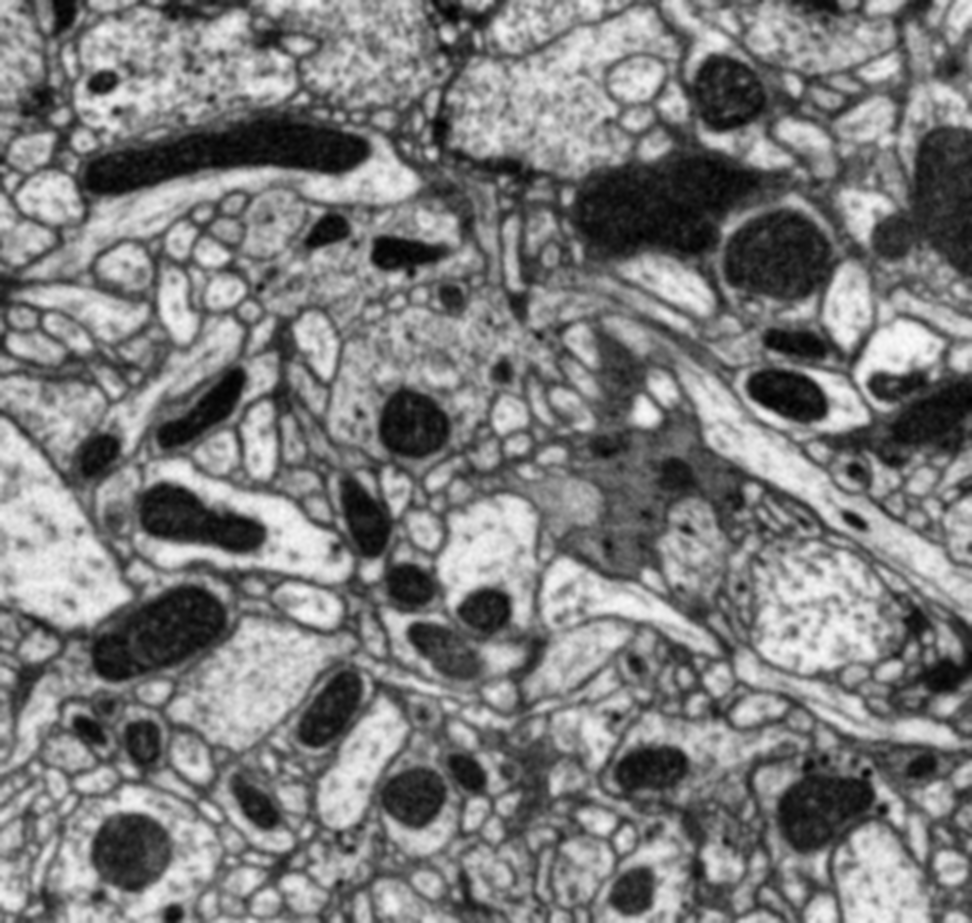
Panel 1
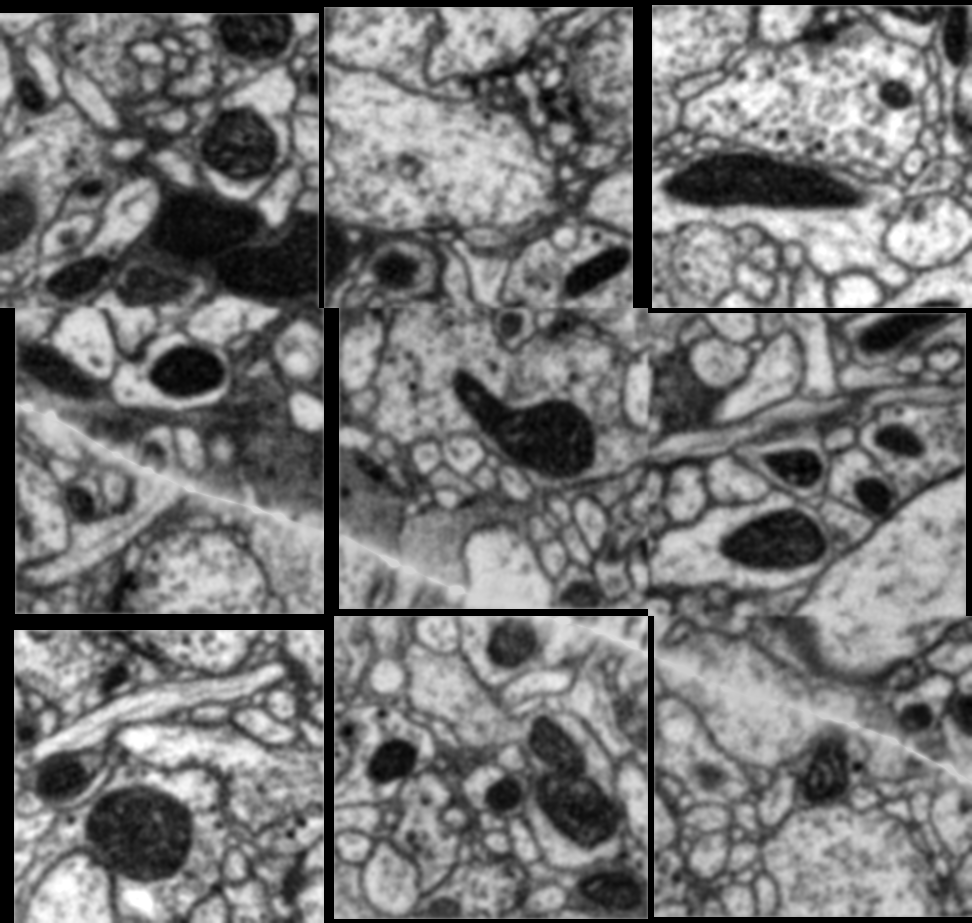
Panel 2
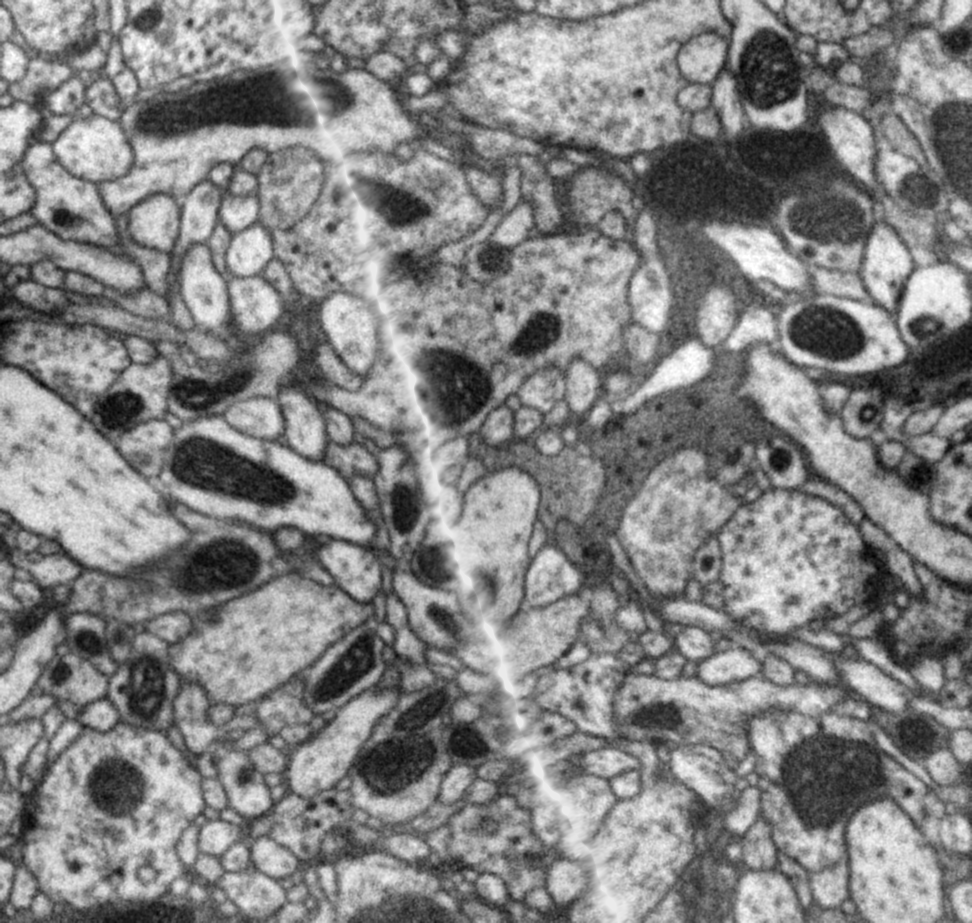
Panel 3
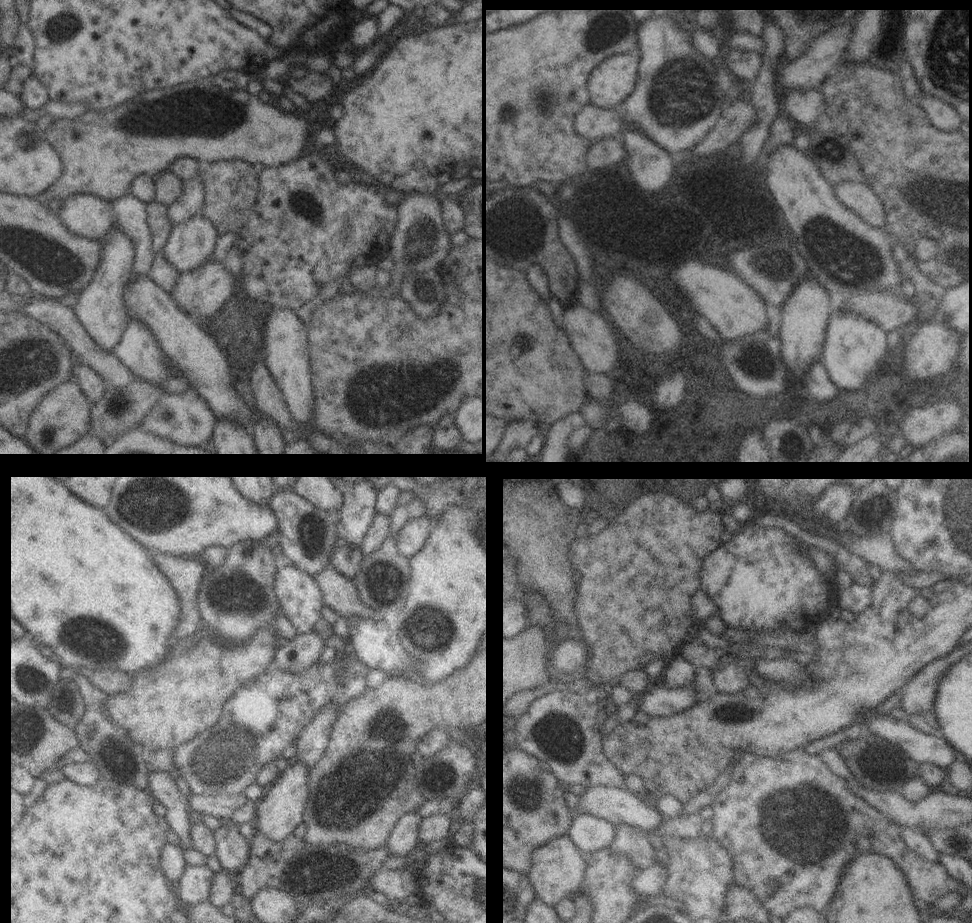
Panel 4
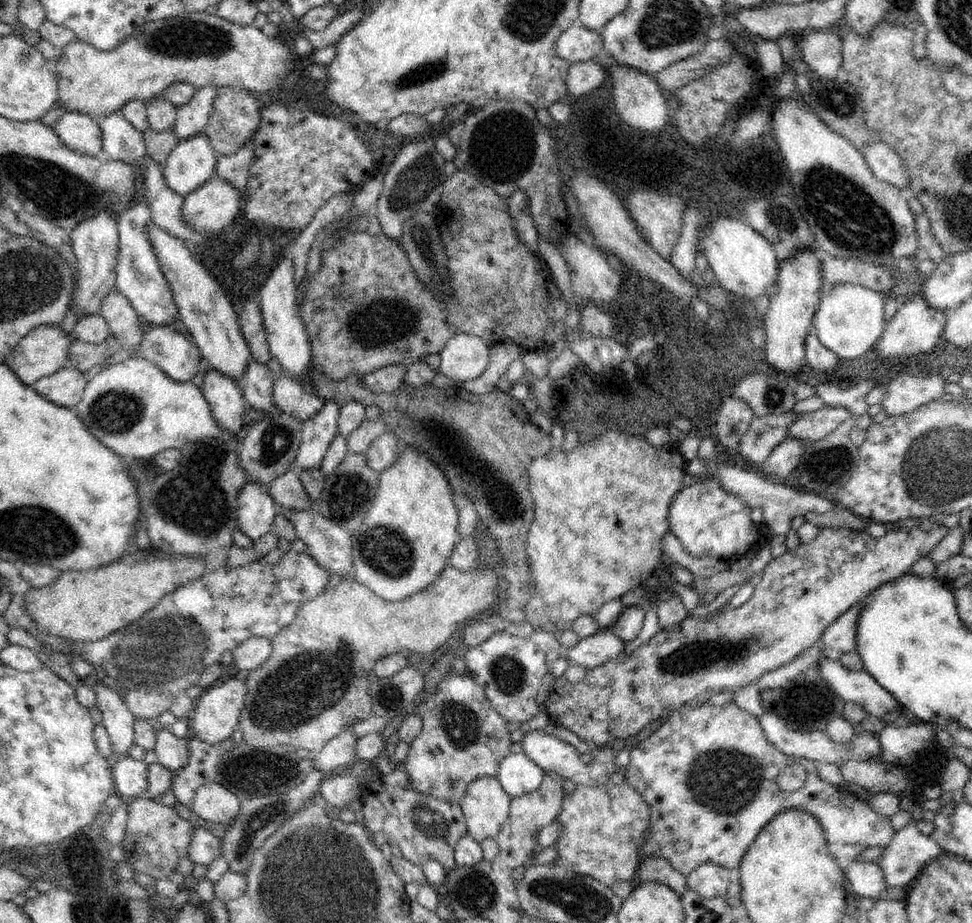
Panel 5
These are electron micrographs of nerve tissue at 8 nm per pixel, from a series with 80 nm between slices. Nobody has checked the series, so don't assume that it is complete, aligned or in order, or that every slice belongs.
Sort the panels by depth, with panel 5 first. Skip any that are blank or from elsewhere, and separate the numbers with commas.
5, 4, 2, 3, 1

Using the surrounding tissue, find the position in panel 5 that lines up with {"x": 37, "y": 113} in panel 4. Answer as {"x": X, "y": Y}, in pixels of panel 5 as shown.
{"x": 36, "y": 35}

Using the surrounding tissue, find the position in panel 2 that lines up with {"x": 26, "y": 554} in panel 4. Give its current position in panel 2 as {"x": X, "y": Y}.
{"x": 917, "y": 592}

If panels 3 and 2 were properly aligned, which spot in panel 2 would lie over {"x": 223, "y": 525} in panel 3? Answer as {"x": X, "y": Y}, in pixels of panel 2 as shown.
{"x": 776, "y": 597}

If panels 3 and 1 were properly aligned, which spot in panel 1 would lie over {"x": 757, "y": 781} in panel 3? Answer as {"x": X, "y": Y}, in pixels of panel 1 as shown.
{"x": 753, "y": 828}

